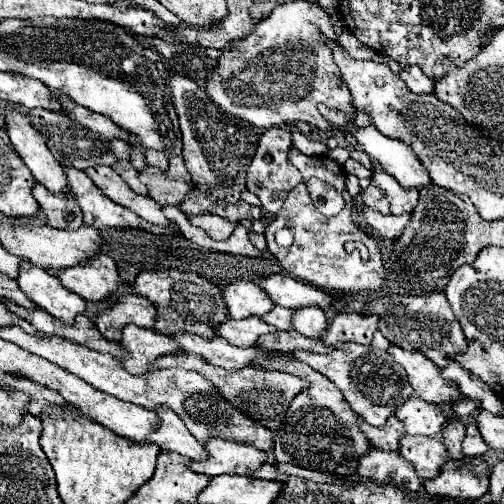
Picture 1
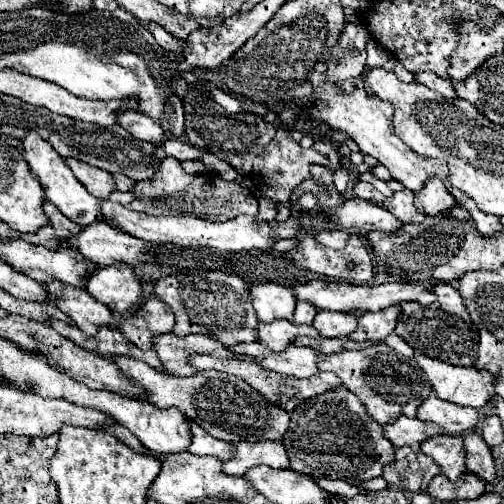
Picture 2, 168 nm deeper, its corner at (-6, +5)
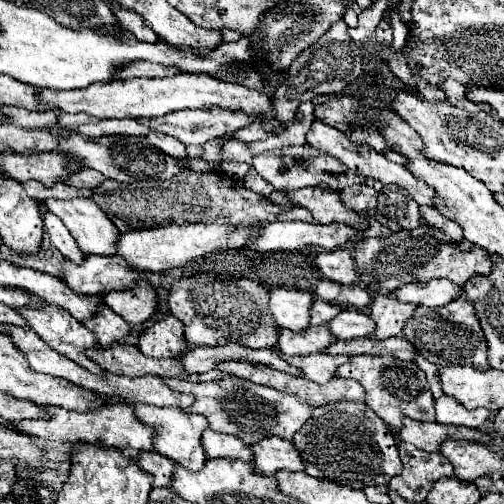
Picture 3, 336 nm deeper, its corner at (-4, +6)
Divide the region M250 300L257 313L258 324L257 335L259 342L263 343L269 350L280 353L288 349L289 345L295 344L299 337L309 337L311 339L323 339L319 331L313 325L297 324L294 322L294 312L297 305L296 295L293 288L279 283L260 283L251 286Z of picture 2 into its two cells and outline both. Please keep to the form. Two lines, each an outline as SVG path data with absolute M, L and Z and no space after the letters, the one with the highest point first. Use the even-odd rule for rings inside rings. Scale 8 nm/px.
M260 283L251 286L249 294L259 321L272 323L284 319L294 322L297 300L293 288L279 283Z
M284 319L272 323L261 322L258 324L257 335L259 342L275 353L285 351L289 345L295 344L295 340L299 337L323 339L313 325L297 324Z

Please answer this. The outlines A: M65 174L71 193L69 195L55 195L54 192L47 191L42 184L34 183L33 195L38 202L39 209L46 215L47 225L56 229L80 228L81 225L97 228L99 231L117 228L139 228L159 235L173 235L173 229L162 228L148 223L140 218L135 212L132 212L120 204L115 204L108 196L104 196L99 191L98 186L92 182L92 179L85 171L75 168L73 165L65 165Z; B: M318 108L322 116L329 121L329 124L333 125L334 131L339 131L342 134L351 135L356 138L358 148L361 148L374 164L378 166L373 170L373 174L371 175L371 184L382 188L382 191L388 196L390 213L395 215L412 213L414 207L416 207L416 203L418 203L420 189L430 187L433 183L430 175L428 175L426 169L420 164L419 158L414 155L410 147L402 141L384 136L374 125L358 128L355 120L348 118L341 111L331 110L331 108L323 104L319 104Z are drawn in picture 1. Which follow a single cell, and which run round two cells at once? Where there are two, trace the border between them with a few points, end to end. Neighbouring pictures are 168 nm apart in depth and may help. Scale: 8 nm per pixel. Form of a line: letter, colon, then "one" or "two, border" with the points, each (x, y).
A: two, border (70, 194), (75, 198), (81, 210), (83, 224)
B: two, border (377, 167), (387, 171), (404, 187), (414, 187), (418, 191)

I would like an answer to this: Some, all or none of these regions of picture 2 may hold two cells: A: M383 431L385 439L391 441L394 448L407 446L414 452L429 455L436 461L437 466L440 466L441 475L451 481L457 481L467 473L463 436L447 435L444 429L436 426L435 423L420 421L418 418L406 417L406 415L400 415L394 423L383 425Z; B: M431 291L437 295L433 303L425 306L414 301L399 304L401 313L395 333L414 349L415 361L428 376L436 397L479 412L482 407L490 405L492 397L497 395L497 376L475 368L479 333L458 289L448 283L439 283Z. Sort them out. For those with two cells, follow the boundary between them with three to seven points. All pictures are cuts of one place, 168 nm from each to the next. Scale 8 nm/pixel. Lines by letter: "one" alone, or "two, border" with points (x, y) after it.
A: two, border (445, 434), (434, 435), (426, 439), (420, 445), (421, 451)
B: two, border (416, 353), (426, 354), (451, 364), (474, 367)

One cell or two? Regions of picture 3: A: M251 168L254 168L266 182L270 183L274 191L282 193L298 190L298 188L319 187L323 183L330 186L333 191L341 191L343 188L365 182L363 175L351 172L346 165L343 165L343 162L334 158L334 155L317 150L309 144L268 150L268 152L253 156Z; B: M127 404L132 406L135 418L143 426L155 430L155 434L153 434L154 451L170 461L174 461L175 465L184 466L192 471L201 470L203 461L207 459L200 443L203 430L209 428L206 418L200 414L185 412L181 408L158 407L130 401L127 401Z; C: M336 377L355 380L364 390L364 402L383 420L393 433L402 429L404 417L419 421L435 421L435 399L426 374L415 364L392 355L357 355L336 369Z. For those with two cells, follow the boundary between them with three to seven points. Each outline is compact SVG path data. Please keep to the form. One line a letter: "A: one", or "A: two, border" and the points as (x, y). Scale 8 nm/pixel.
A: one
B: one
C: one

